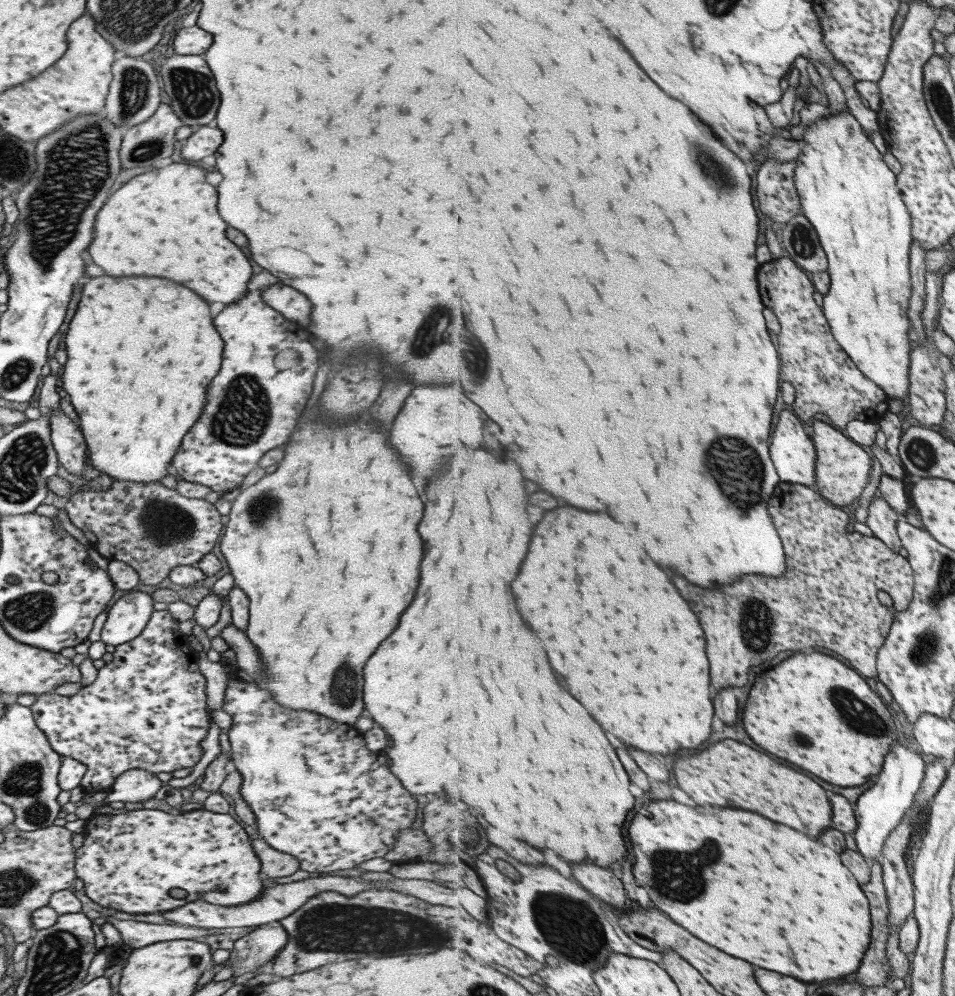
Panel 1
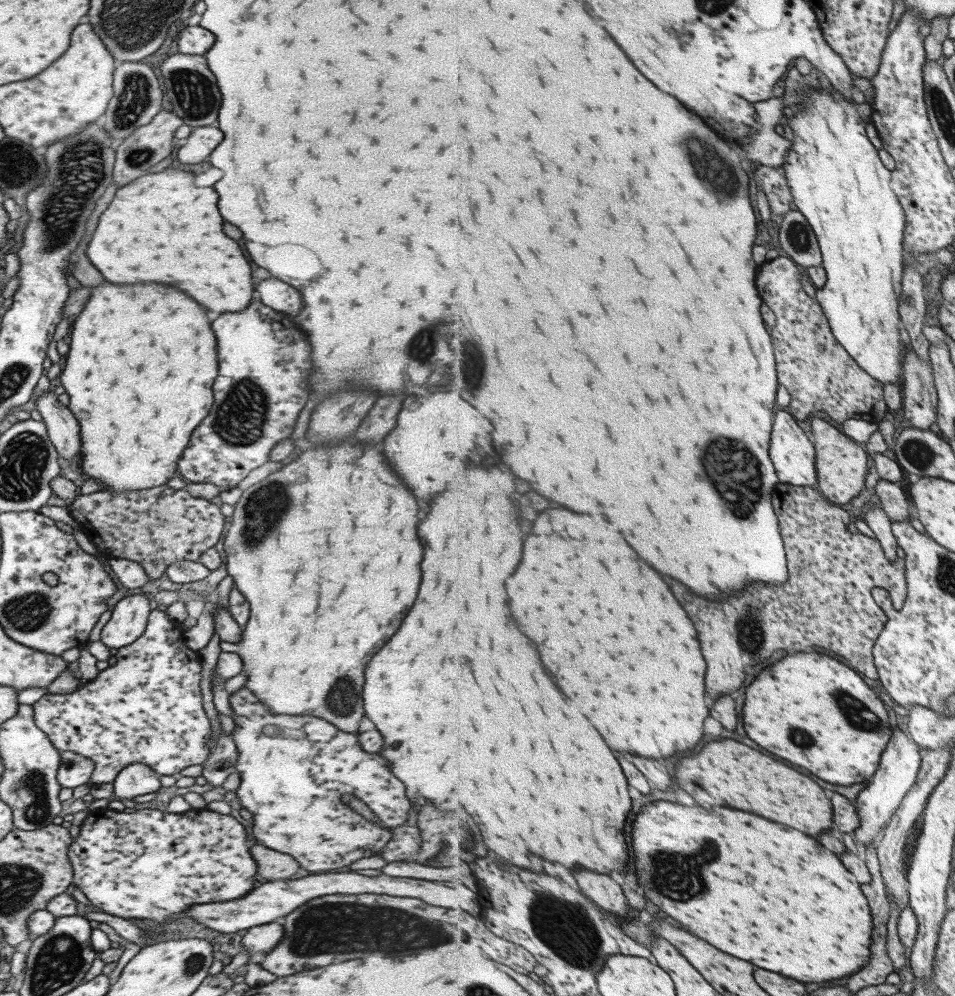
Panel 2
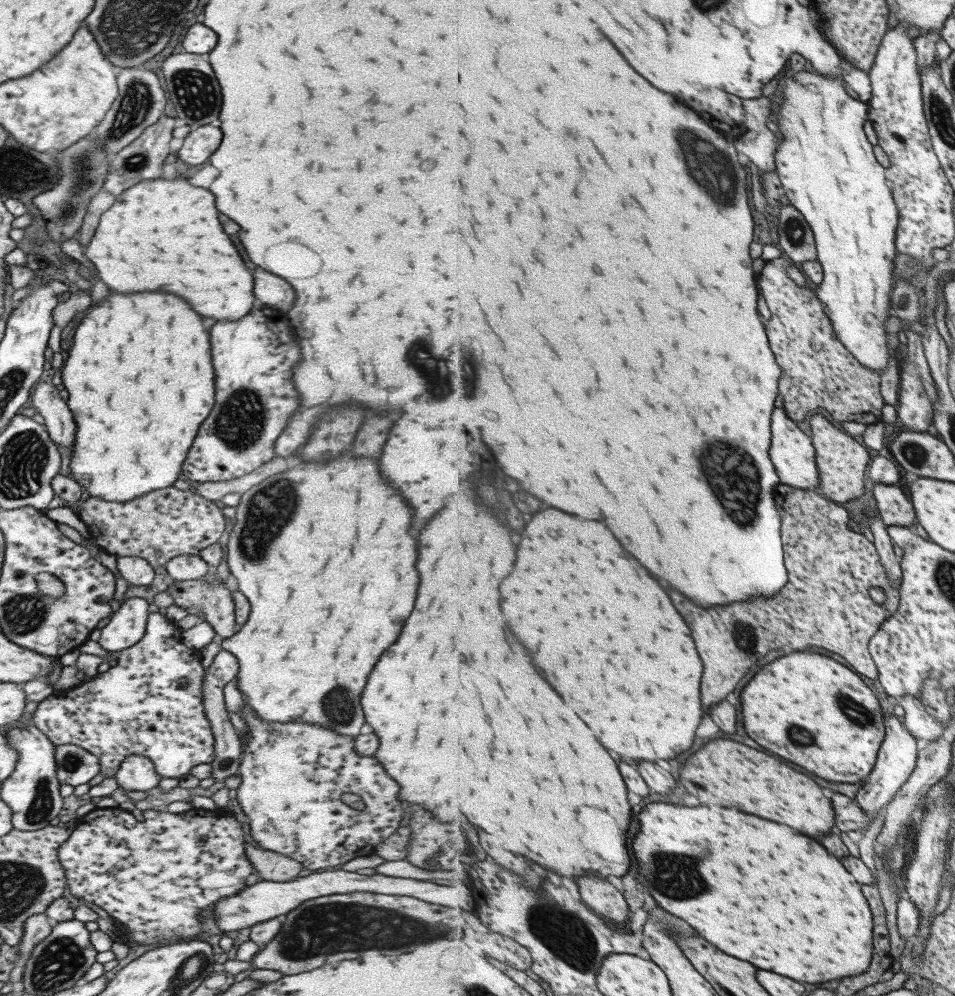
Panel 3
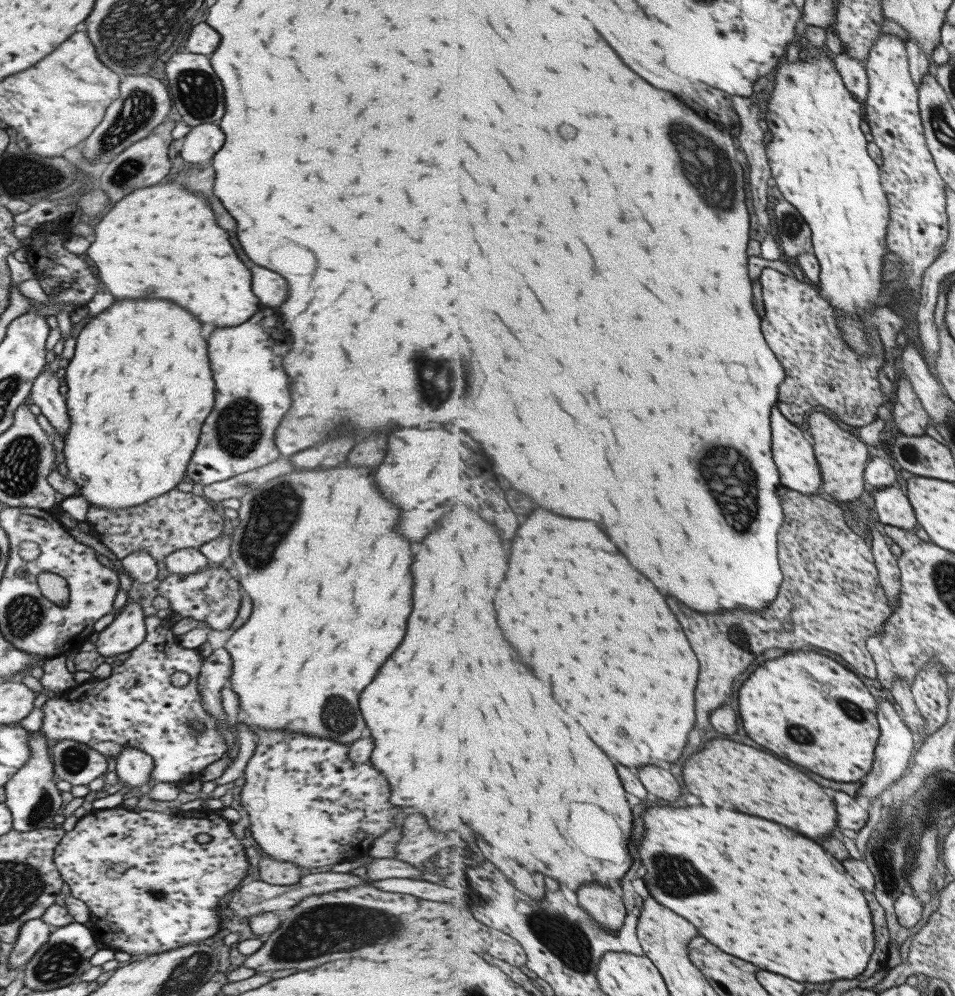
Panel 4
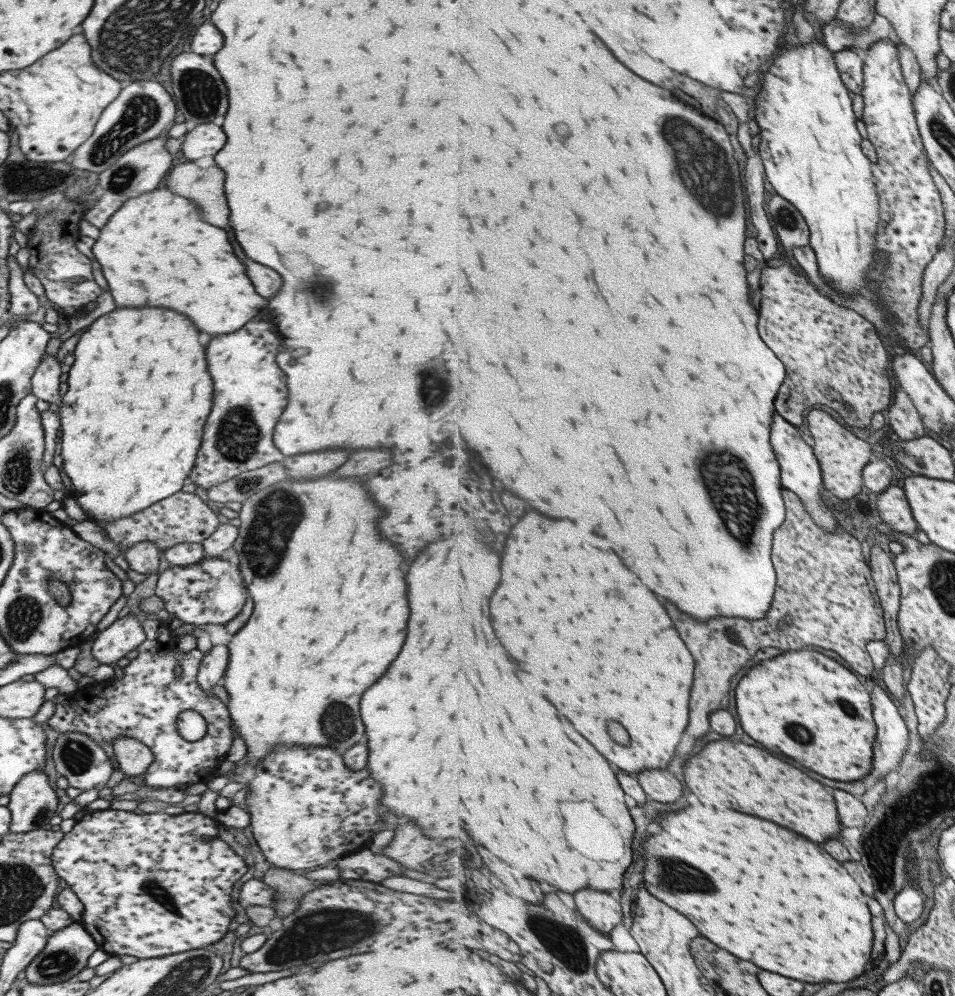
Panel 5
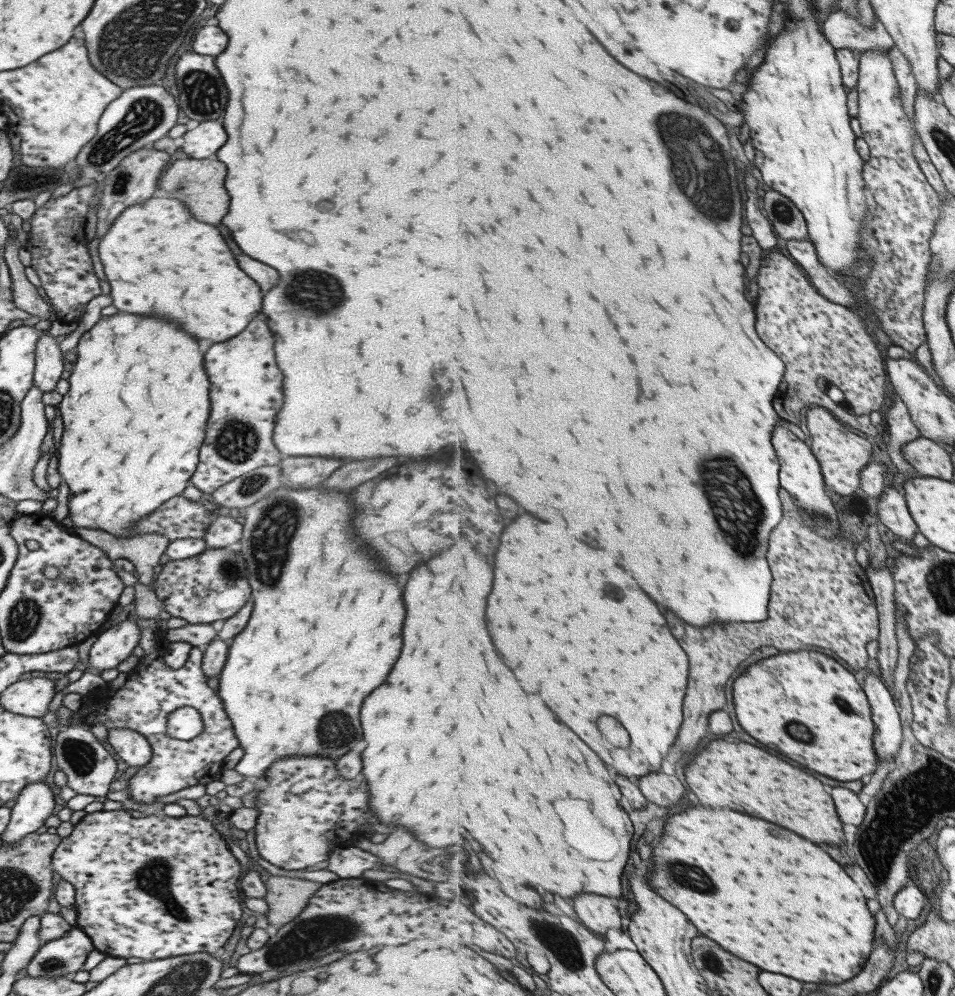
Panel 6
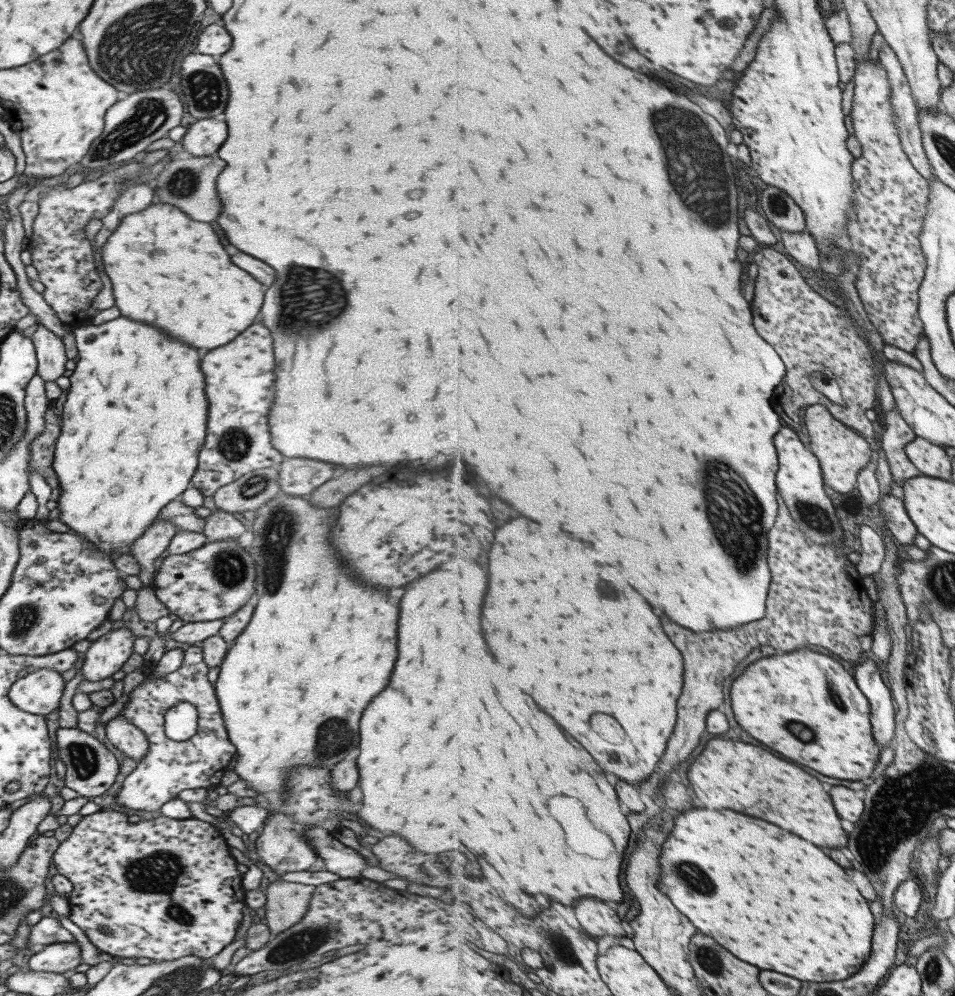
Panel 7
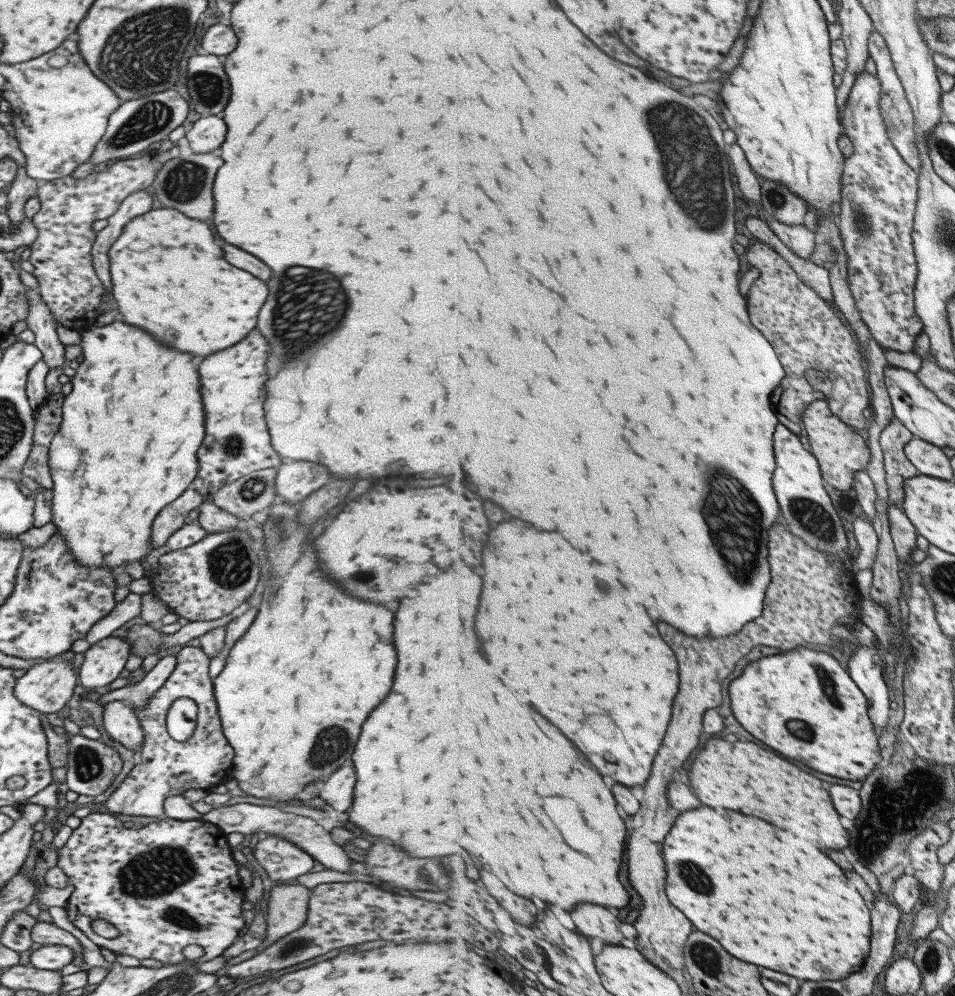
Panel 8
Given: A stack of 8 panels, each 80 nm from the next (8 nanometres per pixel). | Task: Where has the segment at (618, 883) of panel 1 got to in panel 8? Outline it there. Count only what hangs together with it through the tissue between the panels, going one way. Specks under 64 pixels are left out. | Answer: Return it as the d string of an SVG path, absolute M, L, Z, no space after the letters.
M579 904L573 912L573 920L577 920L579 932L588 938L602 938L609 945L619 945L625 938L621 932L621 920L597 904Z

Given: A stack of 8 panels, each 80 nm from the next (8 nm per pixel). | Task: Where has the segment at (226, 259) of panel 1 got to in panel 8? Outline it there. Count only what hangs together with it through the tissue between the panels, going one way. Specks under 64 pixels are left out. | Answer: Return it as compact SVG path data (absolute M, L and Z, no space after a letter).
M173 208L149 210L143 216L129 220L107 254L112 299L123 316L123 322L145 328L145 332L161 340L161 344L193 356L209 356L241 340L257 322L257 310L267 296L267 286L249 272L227 264L221 248L213 240L213 232L207 224L189 220Z

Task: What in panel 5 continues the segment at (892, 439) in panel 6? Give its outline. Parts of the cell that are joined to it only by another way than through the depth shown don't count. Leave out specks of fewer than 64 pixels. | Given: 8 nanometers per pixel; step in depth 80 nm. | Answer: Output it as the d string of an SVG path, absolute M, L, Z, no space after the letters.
M898 386L897 400L890 406L888 417L891 428L901 440L915 440L927 434L912 396L901 386Z

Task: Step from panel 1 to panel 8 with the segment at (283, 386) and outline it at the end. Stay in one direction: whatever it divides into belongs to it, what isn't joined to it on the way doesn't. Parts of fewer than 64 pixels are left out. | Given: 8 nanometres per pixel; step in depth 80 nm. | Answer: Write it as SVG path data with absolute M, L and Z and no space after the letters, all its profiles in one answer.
M253 328L243 340L233 344L233 348L225 348L219 352L213 352L213 356L205 356L199 364L199 378L201 378L201 400L205 408L205 428L202 444L196 450L198 472L190 488L201 495L211 496L218 488L226 486L235 480L255 470L274 468L281 463L281 457L272 449L267 425L263 420L263 400L265 400L265 388L263 382L265 376L265 362L269 356L269 346L265 344L265 338L259 334L257 328Z

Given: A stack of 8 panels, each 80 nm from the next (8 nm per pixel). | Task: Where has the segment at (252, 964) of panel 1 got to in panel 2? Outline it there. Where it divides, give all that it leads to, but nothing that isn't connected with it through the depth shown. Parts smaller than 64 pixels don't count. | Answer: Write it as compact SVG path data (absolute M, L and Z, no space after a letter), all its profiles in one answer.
M275 921L252 926L242 936L242 950L249 952L251 963L259 964L267 952L281 940L282 934L282 926Z

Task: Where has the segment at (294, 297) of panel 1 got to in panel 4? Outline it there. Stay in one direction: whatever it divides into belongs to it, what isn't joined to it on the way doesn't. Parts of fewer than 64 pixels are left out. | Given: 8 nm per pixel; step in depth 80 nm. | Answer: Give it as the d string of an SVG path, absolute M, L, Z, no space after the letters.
M251 268L251 288L262 306L277 308L287 296L285 280L265 268Z

